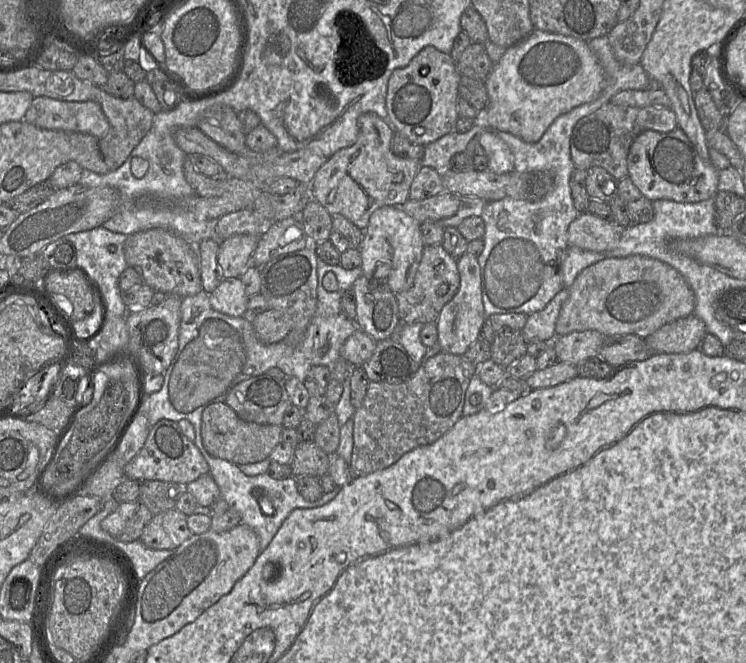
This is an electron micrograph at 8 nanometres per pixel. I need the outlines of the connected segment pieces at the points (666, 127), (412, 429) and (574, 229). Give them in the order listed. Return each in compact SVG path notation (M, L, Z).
M609 101L576 123L570 138L571 158L576 169L588 170L598 166L620 180L628 176L627 156L639 133L648 129L670 132L677 127L677 117L670 107L629 107Z
M439 353L423 361L416 373L399 384L370 381L363 404L353 415L353 451L350 469L355 477L366 476L397 462L405 453L434 443L463 417L465 395L477 366L463 356Z
M589 211L580 213L568 227L569 246L592 252L604 252L615 248L623 228L614 221L604 220Z

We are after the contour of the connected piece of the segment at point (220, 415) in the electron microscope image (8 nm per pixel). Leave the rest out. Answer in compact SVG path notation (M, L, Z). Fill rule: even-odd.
M224 402L211 404L202 413L201 435L204 448L211 456L236 465L257 463L269 458L274 448L283 441L282 430L281 425L244 421Z

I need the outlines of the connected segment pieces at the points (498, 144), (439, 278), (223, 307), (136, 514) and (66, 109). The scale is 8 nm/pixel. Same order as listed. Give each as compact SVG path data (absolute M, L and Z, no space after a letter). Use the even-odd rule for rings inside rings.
M483 132L478 140L488 157L486 170L496 174L504 174L514 170L514 156L511 150L494 132Z
M425 246L419 263L412 287L396 294L400 323L427 324L436 322L442 308L455 296L459 289L460 275L457 267L457 259L445 251L443 246ZM441 284L448 285L448 291L444 295L437 292Z
M240 278L224 279L209 294L212 308L231 317L243 317L248 309L249 298Z
M138 500L120 503L101 522L101 527L121 542L132 542L140 540L143 529L153 516L153 513Z
M46 96L33 98L24 120L39 128L87 133L97 139L104 137L109 129L98 103L62 101Z

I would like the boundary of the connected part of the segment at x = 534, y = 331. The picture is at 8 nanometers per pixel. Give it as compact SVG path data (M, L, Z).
M564 287L559 291L544 309L527 316L527 321L521 330L526 341L551 342L556 337L556 322L563 303L569 296L569 290Z

